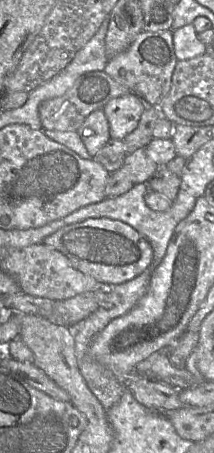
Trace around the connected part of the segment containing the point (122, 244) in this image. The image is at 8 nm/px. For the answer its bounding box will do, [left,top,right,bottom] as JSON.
[42,218,153,285]

